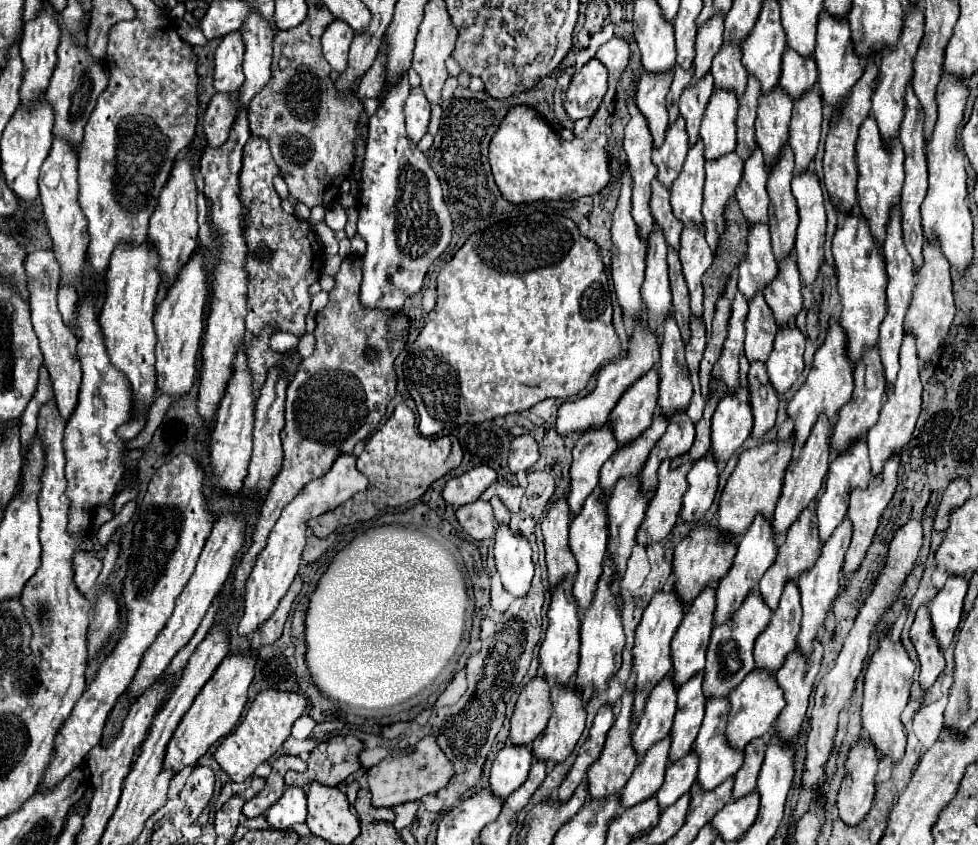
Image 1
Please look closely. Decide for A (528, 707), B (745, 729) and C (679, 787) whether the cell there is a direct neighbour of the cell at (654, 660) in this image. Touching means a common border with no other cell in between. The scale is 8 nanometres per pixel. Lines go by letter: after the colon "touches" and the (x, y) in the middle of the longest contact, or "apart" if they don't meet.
A: apart
B: apart
C: apart

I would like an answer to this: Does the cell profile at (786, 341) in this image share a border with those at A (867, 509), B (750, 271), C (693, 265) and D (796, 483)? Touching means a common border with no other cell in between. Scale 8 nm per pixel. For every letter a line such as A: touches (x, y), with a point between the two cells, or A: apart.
A: apart
B: apart
C: apart
D: apart

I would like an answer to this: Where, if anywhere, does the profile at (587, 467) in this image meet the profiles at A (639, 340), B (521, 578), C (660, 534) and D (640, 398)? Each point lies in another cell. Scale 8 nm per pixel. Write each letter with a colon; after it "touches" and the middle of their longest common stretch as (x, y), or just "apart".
A: touches (591, 429)
B: apart
C: apart
D: touches (613, 436)

